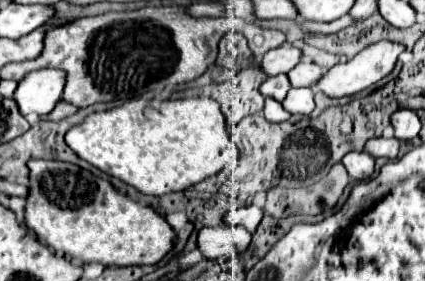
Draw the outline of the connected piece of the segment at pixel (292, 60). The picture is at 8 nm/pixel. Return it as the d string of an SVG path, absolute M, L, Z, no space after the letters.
M283 43L271 51L267 51L263 55L261 61L261 71L265 71L267 75L279 75L279 73L287 73L289 69L293 69L299 63L301 51L291 47L289 43Z

